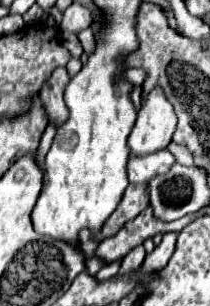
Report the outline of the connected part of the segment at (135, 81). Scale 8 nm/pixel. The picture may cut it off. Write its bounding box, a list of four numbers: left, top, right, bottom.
[124,68,146,86]

